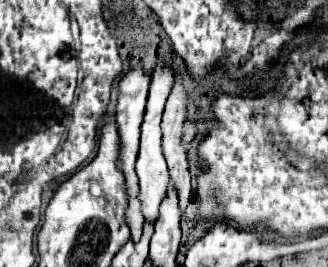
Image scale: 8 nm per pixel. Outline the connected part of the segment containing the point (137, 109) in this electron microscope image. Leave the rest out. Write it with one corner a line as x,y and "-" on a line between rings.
135,64
127,74
121,76
119,80
119,102
117,102
117,126
119,126
119,136
121,136
121,160
119,166
125,174
127,180
127,194
129,194
129,208
127,208
127,224
131,228
131,238
133,242
139,242
141,232
143,232
143,214
139,208
137,192
139,192
139,180
135,176
135,158
139,152
139,126
143,122
143,112
145,112
145,102
147,102
147,88
149,88
149,74
143,70
143,64

